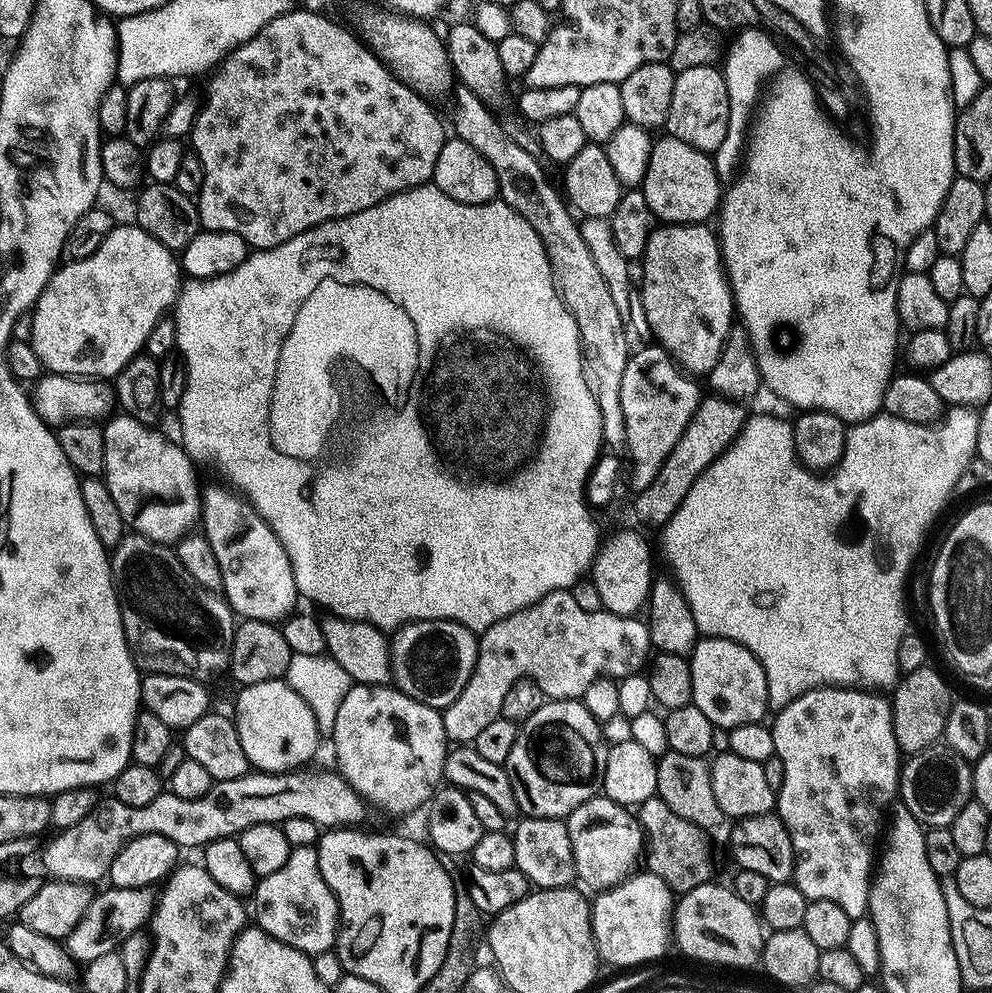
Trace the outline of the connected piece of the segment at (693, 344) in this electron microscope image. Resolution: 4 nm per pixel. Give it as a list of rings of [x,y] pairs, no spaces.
[[[661,223],[653,227],[646,242],[642,264],[644,277],[638,280],[638,308],[644,311],[644,320],[652,331],[651,339],[671,353],[673,359],[689,373],[707,374],[718,362],[728,333],[734,327],[732,286],[728,282],[724,258],[721,255],[717,233],[703,224]]]

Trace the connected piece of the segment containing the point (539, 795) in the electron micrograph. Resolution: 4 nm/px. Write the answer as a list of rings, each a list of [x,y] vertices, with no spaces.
[[[579,699],[548,700],[530,718],[519,725],[514,746],[510,746],[507,770],[514,798],[525,817],[537,816],[558,820],[567,818],[576,807],[601,791],[606,774],[606,758],[610,747],[600,733],[602,724],[591,716]]]

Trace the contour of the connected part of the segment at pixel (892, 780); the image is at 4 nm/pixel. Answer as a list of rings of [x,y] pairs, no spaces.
[[[825,686],[815,688],[790,702],[783,710],[775,713],[776,721],[771,721],[770,727],[774,734],[774,750],[776,756],[782,758],[782,766],[786,769],[786,778],[782,778],[782,786],[776,793],[775,815],[786,826],[790,834],[790,842],[796,851],[795,886],[802,892],[805,898],[810,900],[825,900],[835,902],[846,910],[846,914],[852,920],[863,920],[868,916],[868,899],[872,889],[872,877],[874,875],[874,861],[878,856],[878,844],[876,839],[881,839],[886,828],[886,816],[884,811],[892,804],[892,799],[897,799],[900,790],[900,769],[902,767],[902,753],[894,736],[894,722],[892,721],[892,701],[887,695],[876,690],[861,690],[855,686]]]

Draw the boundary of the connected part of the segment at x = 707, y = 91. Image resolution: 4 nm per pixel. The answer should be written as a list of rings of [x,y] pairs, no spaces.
[[[696,65],[676,73],[674,98],[670,98],[667,135],[709,154],[722,144],[729,122],[729,95],[723,71],[715,65]]]

